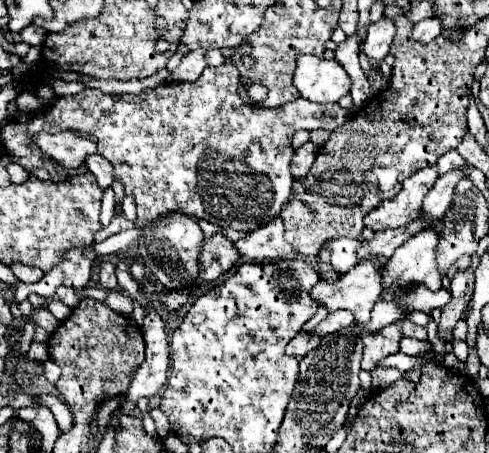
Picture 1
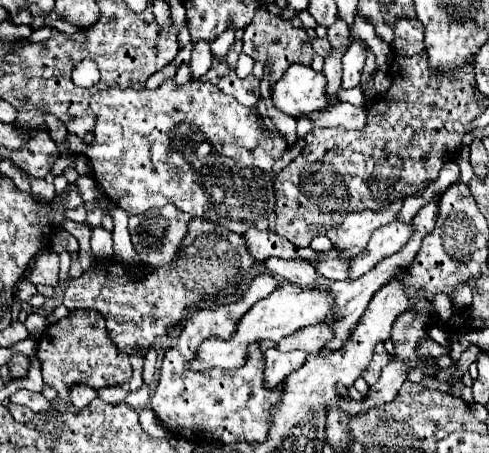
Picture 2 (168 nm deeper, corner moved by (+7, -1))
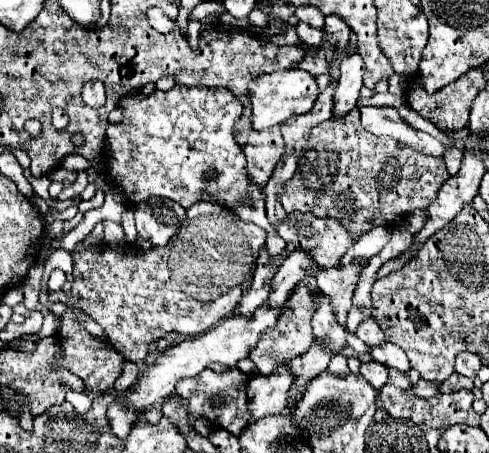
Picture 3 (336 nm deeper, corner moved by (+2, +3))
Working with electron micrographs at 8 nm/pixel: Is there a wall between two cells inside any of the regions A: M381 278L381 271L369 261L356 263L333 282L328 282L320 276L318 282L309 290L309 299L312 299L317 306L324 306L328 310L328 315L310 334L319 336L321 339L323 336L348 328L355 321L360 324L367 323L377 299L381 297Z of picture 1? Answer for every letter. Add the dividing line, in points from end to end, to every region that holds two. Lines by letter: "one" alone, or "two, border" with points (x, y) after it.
A: two, border (328, 313), (339, 309), (346, 309), (355, 320)

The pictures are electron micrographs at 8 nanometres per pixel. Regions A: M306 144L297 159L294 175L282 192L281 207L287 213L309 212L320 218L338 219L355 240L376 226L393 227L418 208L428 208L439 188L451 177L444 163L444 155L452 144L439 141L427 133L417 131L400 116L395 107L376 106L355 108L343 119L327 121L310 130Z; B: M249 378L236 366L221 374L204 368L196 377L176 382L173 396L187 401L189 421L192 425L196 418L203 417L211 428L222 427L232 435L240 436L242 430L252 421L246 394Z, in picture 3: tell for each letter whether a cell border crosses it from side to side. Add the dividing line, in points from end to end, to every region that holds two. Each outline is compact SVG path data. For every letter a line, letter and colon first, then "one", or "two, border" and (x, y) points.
A: two, border (361, 110), (359, 121), (372, 134), (390, 136), (423, 154), (442, 158)
B: one

